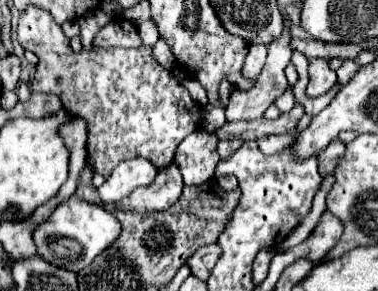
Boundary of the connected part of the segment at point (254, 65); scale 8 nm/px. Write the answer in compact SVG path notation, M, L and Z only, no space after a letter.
M251 44L243 66L243 74L247 74L247 78L257 78L261 74L265 58L267 58L267 48L263 44Z

